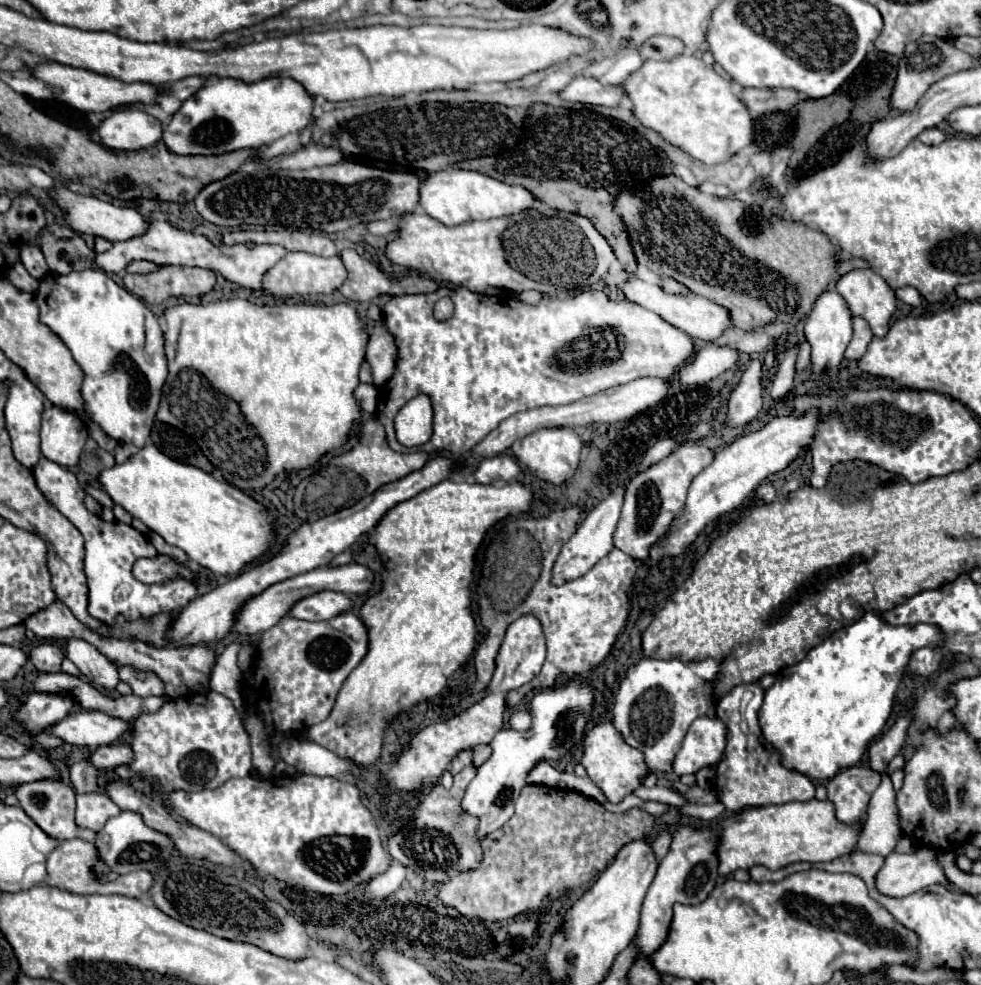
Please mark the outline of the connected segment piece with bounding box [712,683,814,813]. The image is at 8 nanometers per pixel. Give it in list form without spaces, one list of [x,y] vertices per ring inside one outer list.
[[[744,683],[730,689],[718,701],[718,717],[728,727],[728,743],[724,759],[716,765],[716,775],[712,789],[716,799],[726,807],[726,811],[740,813],[744,807],[764,807],[788,801],[810,801],[814,799],[814,783],[810,777],[786,769],[780,761],[780,753],[768,743],[758,725],[758,709],[764,699],[764,689],[758,683]]]

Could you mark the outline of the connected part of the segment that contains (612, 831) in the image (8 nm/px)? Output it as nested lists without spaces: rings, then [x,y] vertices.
[[[526,785],[516,801],[512,819],[482,841],[484,859],[480,867],[442,883],[440,899],[466,917],[488,921],[516,917],[528,909],[542,907],[542,901],[550,895],[560,897],[568,889],[594,881],[620,847],[634,839],[644,839],[658,825],[674,825],[678,819],[680,813],[676,809],[662,817],[636,807],[624,813],[610,813],[598,801],[576,791]]]

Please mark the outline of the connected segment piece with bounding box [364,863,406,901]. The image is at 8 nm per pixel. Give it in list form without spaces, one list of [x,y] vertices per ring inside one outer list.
[[[399,863],[392,864],[383,875],[373,879],[364,892],[367,901],[374,898],[385,898],[394,893],[406,876],[406,867]]]

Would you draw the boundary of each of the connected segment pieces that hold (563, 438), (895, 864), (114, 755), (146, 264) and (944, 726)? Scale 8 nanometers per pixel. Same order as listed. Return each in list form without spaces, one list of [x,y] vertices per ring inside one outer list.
[[[542,427],[526,435],[524,439],[518,439],[512,445],[512,451],[518,457],[518,461],[526,465],[536,477],[558,485],[568,481],[574,475],[580,459],[580,447],[582,447],[582,441],[572,427]]]
[[[930,847],[916,849],[914,853],[892,853],[886,857],[884,867],[876,875],[876,887],[888,897],[906,897],[918,889],[934,884],[948,887],[950,891],[964,893],[940,873],[938,853]]]
[[[118,743],[118,745],[104,745],[94,749],[88,755],[88,761],[98,767],[98,769],[106,769],[106,767],[114,767],[114,765],[122,765],[132,761],[132,749],[126,743]]]
[[[132,261],[126,271],[128,273],[152,273],[156,269],[160,269],[160,267],[154,265],[154,263],[150,263],[150,261]]]
[[[950,709],[950,711],[946,711],[946,713],[942,715],[942,719],[938,721],[938,731],[940,731],[940,733],[948,733],[948,731],[954,729],[954,727],[958,727],[958,721],[954,719],[954,713],[952,713],[952,709]]]

